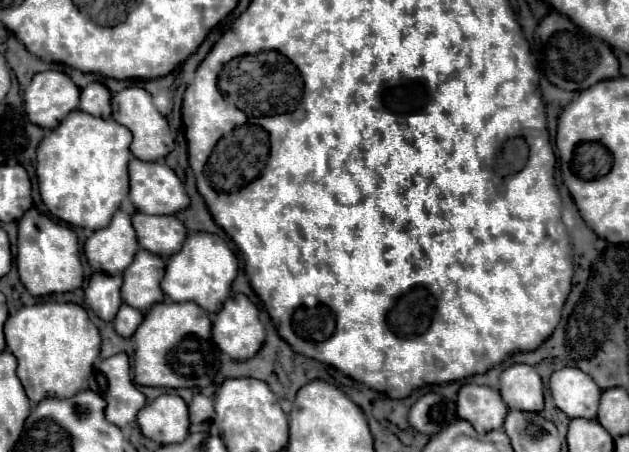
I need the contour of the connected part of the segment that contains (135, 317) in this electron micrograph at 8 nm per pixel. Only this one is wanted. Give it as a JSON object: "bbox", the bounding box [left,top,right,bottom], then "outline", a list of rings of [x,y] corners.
{"bbox":[114,303,144,337],"outline":[[[122,303],[120,311],[118,311],[116,319],[114,319],[116,333],[122,335],[122,337],[132,337],[134,331],[136,331],[136,327],[138,327],[138,323],[142,323],[142,317],[144,317],[142,311],[138,311],[138,309]]]}

